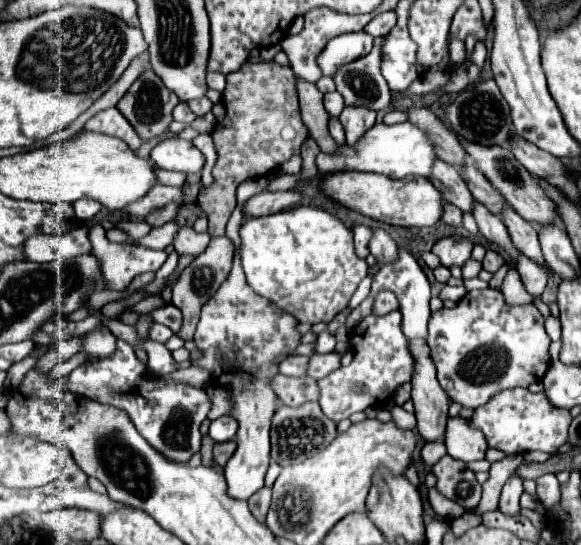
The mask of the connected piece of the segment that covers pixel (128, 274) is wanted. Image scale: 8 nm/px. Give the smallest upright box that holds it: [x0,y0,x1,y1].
[88,225,168,291]

